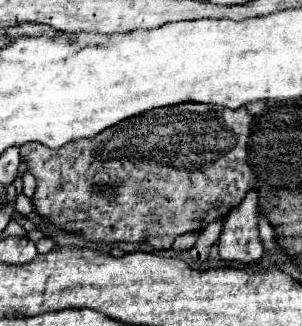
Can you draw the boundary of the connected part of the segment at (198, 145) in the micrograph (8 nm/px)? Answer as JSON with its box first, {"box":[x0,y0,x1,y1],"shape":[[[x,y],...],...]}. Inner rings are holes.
{"box":[21,102,255,248],"shape":[[[183,102],[183,104],[175,104],[175,106],[163,106],[163,108],[155,108],[149,112],[143,112],[139,116],[133,116],[129,120],[119,122],[117,126],[111,126],[107,130],[103,130],[101,134],[97,134],[95,138],[81,138],[81,140],[73,140],[57,150],[51,150],[39,142],[31,142],[21,146],[21,158],[27,162],[27,170],[35,176],[37,180],[37,190],[33,196],[33,204],[35,210],[39,214],[43,214],[45,218],[49,218],[57,228],[67,230],[67,232],[81,232],[85,238],[93,240],[93,242],[149,242],[153,248],[171,248],[173,240],[179,234],[185,232],[193,232],[193,230],[203,230],[205,224],[213,222],[213,220],[223,220],[225,214],[237,206],[237,202],[241,202],[241,198],[255,188],[255,178],[253,172],[247,164],[247,144],[249,144],[249,134],[253,128],[253,114],[247,112],[247,108],[237,108],[237,110],[229,110],[225,106],[205,106],[199,102]],[[103,184],[111,184],[115,186],[117,196],[115,198],[105,198],[103,194],[93,196],[91,194],[91,186],[103,186]]]}

